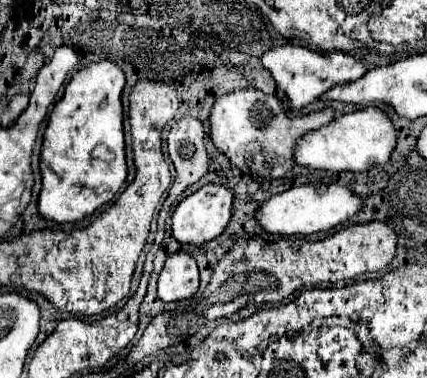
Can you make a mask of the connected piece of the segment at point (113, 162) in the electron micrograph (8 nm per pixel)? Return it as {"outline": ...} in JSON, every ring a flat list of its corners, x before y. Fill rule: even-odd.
{"outline":[[103,60,79,70,67,84,63,98,55,104,41,150,43,188,39,194,39,212,47,220,59,224,79,222,107,204,123,186,127,178,121,104,123,88,123,70]]}

